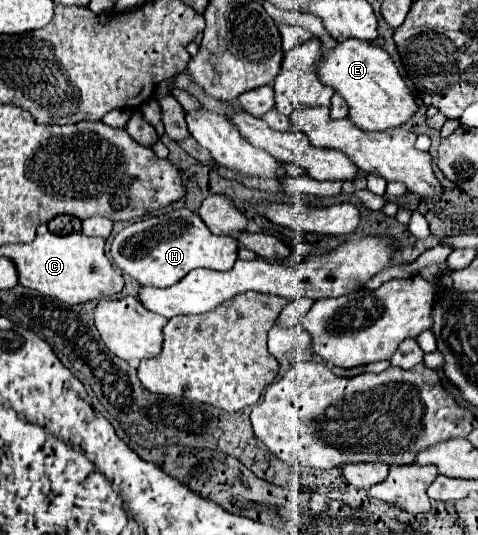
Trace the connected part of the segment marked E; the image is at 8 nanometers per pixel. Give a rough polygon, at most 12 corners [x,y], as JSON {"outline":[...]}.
{"outline":[[347,38],[323,48],[317,74],[371,132],[417,110],[391,56]]}

